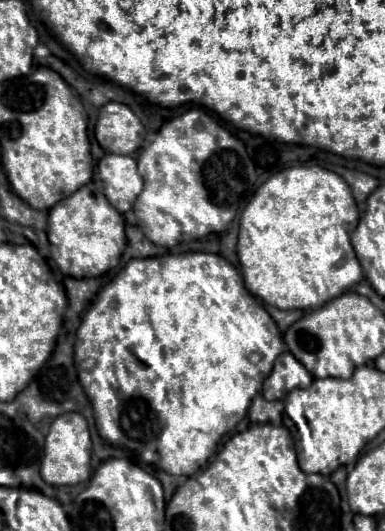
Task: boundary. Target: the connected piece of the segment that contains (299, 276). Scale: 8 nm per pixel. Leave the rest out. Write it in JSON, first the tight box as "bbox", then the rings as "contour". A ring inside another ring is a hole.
{"bbox":[238,167,362,309],"contour":[[[290,167],[262,183],[240,217],[238,259],[246,289],[278,309],[318,309],[362,279],[350,233],[358,223],[358,207],[346,181],[324,167]]]}

